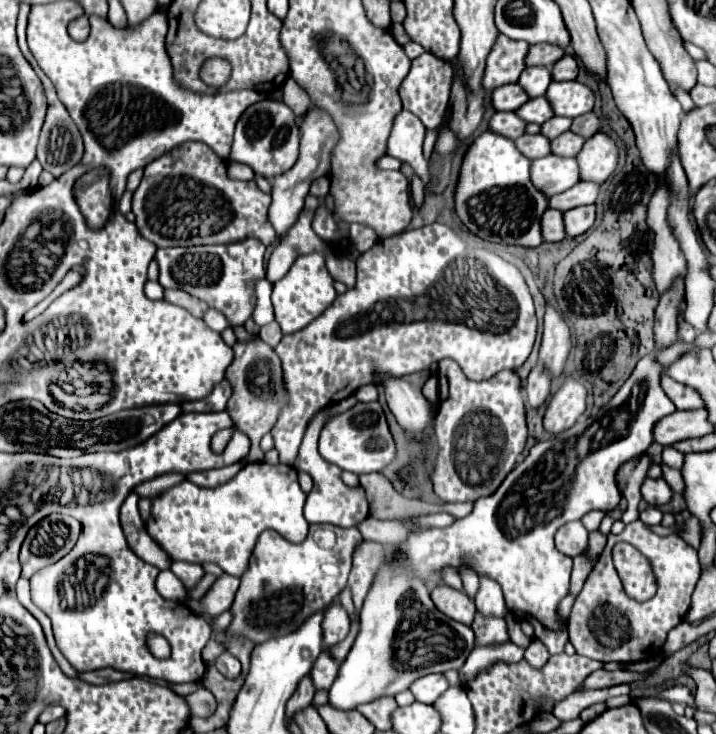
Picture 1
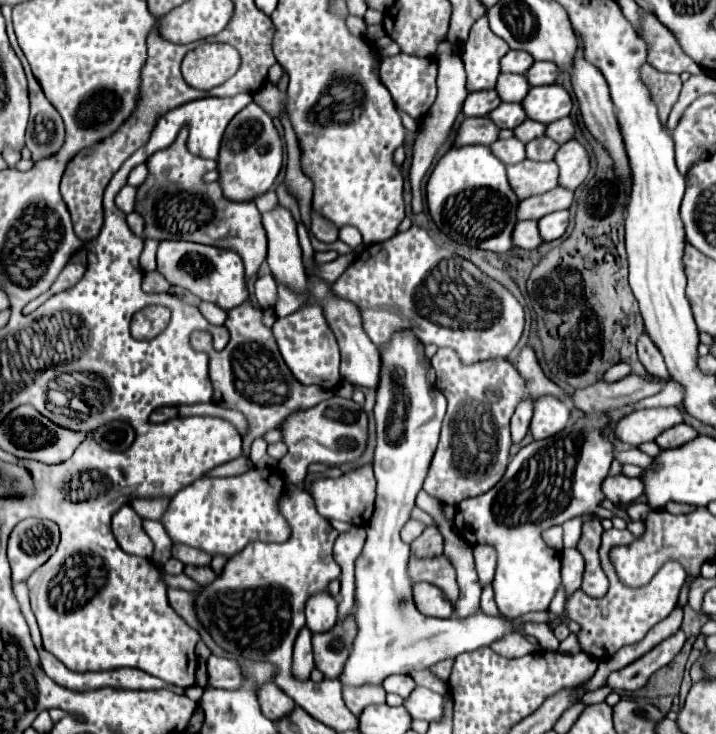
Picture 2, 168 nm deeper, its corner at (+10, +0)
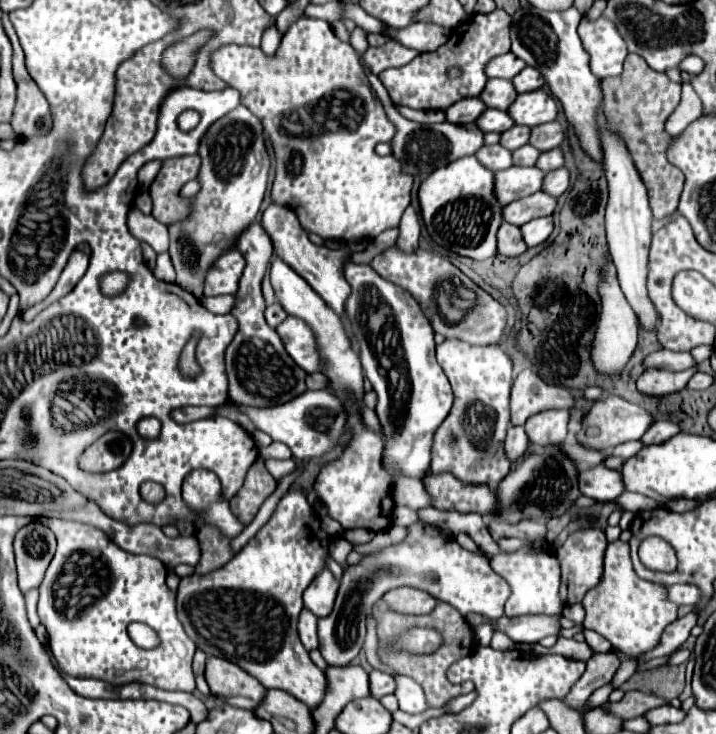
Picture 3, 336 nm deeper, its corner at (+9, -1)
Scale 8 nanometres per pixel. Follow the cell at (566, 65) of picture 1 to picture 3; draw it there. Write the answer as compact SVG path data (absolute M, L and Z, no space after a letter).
M527 67L517 77L513 77L513 85L517 93L525 93L525 91L535 91L535 89L545 87L545 79L535 67Z

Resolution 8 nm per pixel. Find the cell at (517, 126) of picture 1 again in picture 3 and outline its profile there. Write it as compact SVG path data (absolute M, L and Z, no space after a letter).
M383 103L383 105L387 111L387 117L397 125L397 133L391 141L393 155L397 159L401 159L401 163L405 165L405 171L409 175L427 177L437 167L443 167L463 155L475 155L483 147L483 131L475 123L457 125L457 123L445 121L439 125L419 125L419 123L413 123L409 119L401 117L401 113L393 105L389 105L389 103Z

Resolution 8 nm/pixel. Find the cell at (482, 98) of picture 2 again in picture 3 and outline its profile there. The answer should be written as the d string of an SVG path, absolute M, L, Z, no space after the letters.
M469 97L469 99L461 99L455 105L451 105L449 109L445 109L445 115L451 123L473 123L477 121L477 117L487 109L487 105L479 99L479 97Z

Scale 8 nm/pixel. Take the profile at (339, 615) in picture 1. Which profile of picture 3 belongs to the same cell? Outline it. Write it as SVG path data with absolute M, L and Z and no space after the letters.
M325 569L325 573L319 573L313 579L313 583L305 589L303 593L305 609L309 609L319 619L327 617L333 611L337 589L339 589L337 579L331 575L329 569Z

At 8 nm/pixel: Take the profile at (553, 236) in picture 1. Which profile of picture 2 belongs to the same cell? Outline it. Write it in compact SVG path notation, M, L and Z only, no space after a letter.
M524 220L518 222L514 232L512 232L512 244L524 250L534 250L542 244L542 238L538 234L538 222L534 220Z

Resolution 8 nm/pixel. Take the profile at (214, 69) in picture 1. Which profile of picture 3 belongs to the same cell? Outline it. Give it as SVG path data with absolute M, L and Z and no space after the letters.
M301 15L297 21L293 21L287 29L287 33L283 35L281 39L281 45L277 49L277 53L273 57L267 57L263 55L261 48L254 47L241 47L241 45L223 45L219 49L215 49L211 53L211 69L213 73L223 79L225 83L229 83L231 87L239 89L241 93L241 103L251 109L263 123L263 129L265 129L265 135L271 137L273 141L273 147L275 147L275 181L273 181L273 189L271 189L271 197L273 197L273 203L277 205L287 205L291 209L295 209L301 225L311 231L311 233L317 233L319 237L323 239L337 239L337 241L349 241L349 239L365 239L365 241L371 241L375 239L379 233L391 229L391 227L399 227L399 219L405 211L405 207L409 205L411 201L411 185L413 185L413 177L409 173L403 171L403 165L399 159L395 157L379 157L375 153L375 145L381 143L381 141L391 141L395 137L395 125L387 119L387 113L379 101L379 97L375 95L373 97L373 91L371 91L371 85L359 65L359 59L357 59L357 51L349 45L349 43L343 43L335 37L331 25L327 21L321 21L321 19L311 19L307 15Z

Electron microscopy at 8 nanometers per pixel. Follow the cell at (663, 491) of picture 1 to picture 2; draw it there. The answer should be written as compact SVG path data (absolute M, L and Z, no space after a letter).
M618 474L618 476L604 478L602 492L604 498L612 500L618 506L618 504L630 504L636 498L640 498L644 494L644 486L638 478L628 478L624 474Z

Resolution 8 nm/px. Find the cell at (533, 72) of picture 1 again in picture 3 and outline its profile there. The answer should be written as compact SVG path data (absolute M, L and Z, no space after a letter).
M489 79L479 97L485 101L487 107L509 109L509 105L517 97L517 91L513 89L513 81L509 79Z

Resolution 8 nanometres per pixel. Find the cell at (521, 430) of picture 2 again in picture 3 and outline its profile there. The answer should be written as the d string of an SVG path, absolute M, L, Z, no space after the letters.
M521 425L509 427L507 439L505 439L505 451L507 451L509 461L519 459L527 451L527 445L529 445L529 437L527 437L525 429Z

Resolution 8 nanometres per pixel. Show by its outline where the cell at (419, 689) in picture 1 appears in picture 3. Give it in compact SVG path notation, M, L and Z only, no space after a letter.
M371 671L369 673L369 687L371 687L371 695L381 699L383 695L389 695L389 693L395 691L395 679L387 673Z

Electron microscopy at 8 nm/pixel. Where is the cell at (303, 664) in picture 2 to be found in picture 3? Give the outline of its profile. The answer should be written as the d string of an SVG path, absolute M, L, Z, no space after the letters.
M303 609L299 617L299 637L307 651L317 649L317 617L313 617L307 609Z

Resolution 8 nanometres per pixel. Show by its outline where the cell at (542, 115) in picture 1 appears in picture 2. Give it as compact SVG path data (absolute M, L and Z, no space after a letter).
M500 104L500 108L492 110L490 120L498 126L498 128L516 128L518 124L522 124L526 120L526 114L522 110L520 104Z

